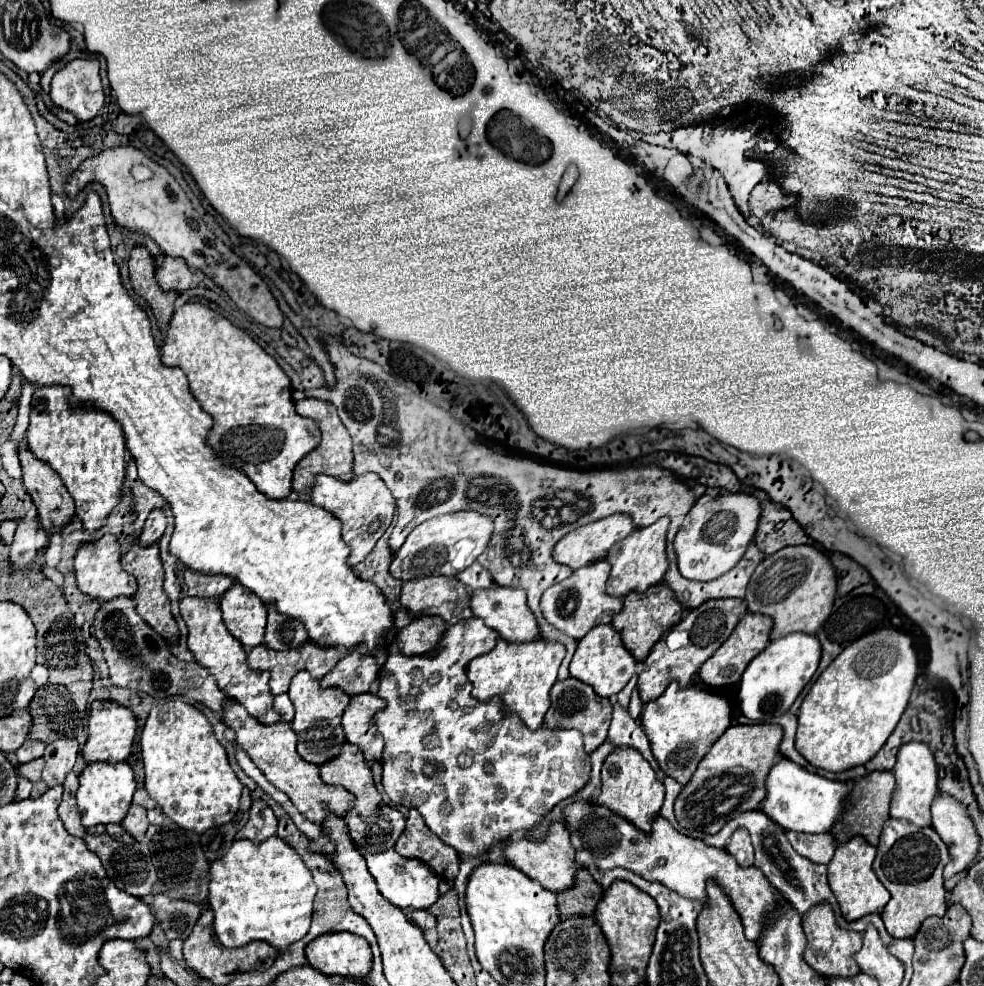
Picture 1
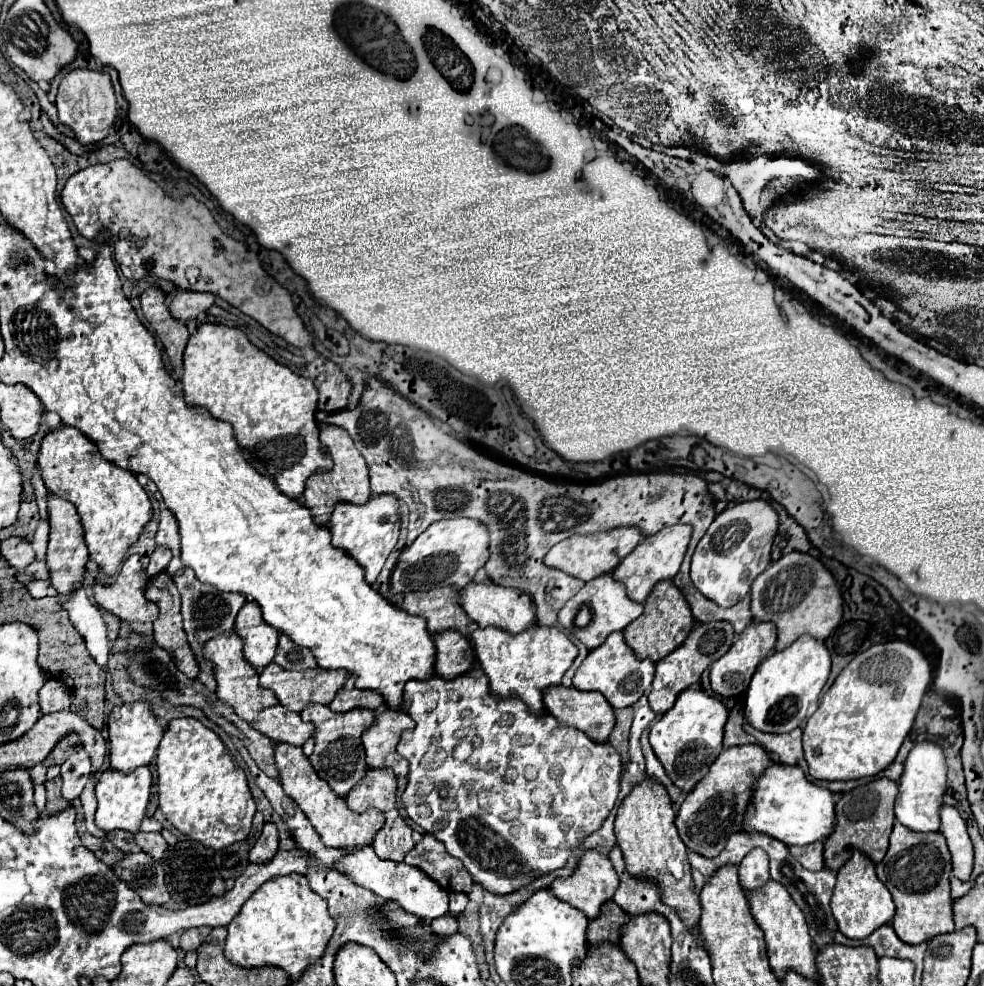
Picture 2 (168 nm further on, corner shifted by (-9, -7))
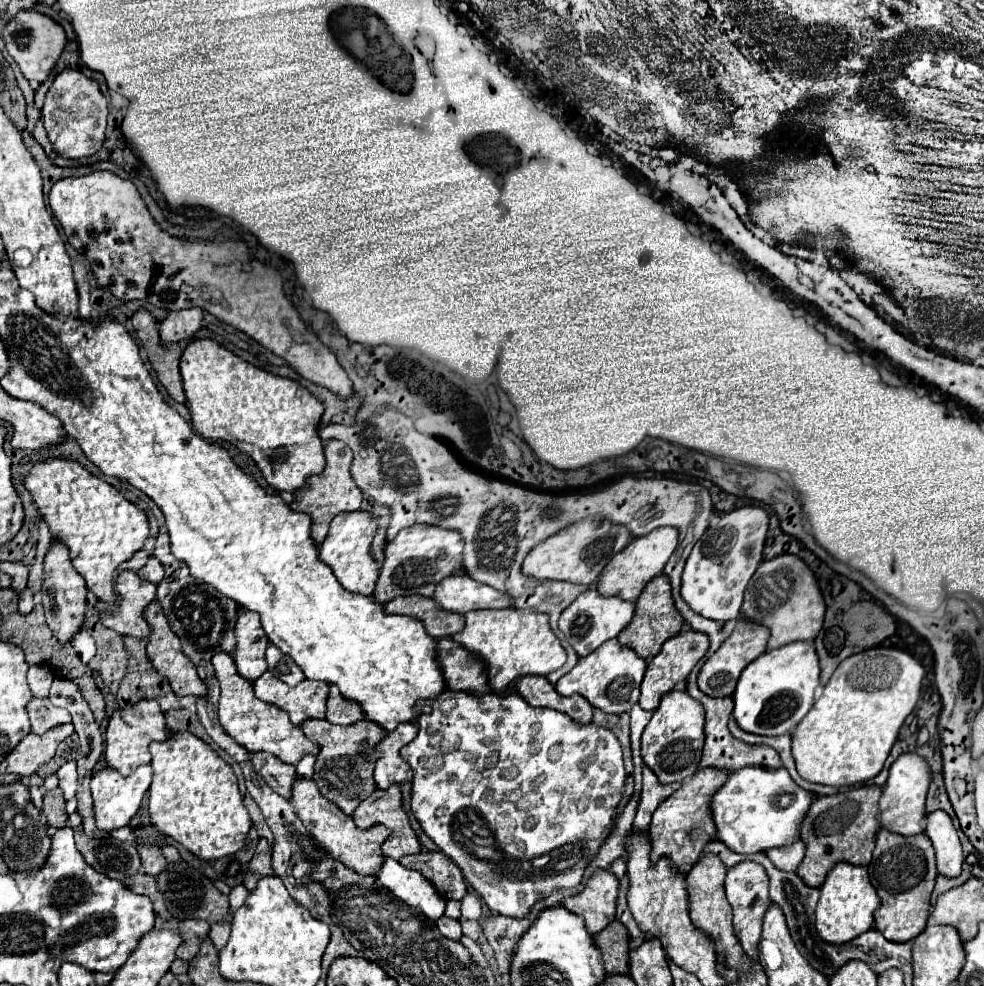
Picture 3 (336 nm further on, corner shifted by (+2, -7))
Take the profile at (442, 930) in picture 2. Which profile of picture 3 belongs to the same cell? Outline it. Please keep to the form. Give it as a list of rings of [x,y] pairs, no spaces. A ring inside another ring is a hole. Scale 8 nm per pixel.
[[[443,915],[435,921],[435,925],[439,927],[441,935],[445,935],[447,939],[459,939],[461,937],[461,925],[459,925],[457,919],[449,919],[449,917]]]

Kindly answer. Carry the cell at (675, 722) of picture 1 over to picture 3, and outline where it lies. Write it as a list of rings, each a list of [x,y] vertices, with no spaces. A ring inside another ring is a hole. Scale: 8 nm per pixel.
[[[669,691],[661,697],[661,705],[655,709],[649,725],[643,731],[641,757],[661,783],[683,783],[697,771],[699,759],[703,753],[703,743],[705,743],[705,709],[703,709],[703,705],[697,699],[693,699],[687,691]]]

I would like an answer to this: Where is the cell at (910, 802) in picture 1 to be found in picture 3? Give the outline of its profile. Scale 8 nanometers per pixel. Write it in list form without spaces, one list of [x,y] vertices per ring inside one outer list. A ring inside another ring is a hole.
[[[903,753],[901,757],[897,757],[889,769],[889,779],[883,785],[883,795],[879,801],[879,819],[881,819],[881,827],[899,833],[899,835],[919,835],[923,833],[925,827],[925,797],[927,797],[927,789],[931,783],[931,769],[927,765],[927,761],[921,755],[915,753]]]

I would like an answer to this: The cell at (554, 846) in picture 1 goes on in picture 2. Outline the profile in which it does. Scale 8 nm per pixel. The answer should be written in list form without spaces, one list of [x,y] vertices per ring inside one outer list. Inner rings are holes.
[[[586,851],[578,863],[578,869],[568,879],[556,879],[550,887],[550,891],[560,899],[570,903],[572,907],[584,911],[588,919],[596,919],[600,915],[600,909],[604,903],[608,903],[614,897],[614,891],[618,889],[618,875],[610,863],[608,857],[600,855],[598,851]]]

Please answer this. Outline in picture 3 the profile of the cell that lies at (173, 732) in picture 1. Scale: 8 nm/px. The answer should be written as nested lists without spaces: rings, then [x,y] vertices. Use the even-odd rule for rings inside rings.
[[[175,731],[163,743],[151,743],[149,751],[153,767],[149,815],[153,825],[199,859],[213,861],[239,851],[251,827],[251,819],[231,765],[189,731]]]

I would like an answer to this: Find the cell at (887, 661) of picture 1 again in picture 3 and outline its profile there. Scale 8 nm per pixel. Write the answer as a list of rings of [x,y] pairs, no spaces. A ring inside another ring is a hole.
[[[873,647],[841,661],[823,687],[823,695],[793,733],[799,775],[809,783],[831,787],[873,779],[883,769],[905,717],[919,701],[923,675],[923,665],[895,647]]]

